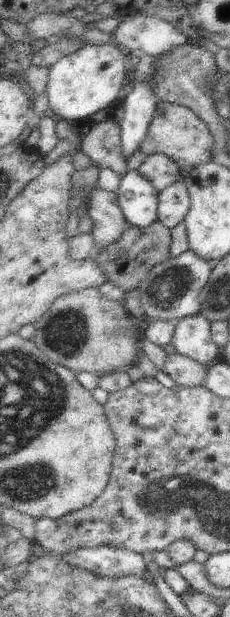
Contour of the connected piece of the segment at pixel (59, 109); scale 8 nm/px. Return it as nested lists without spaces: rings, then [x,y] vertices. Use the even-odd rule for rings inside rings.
[[[114,42],[102,45],[84,45],[74,53],[60,57],[49,69],[46,93],[49,113],[55,119],[84,124],[96,112],[109,109],[117,102],[122,86],[128,80],[130,67],[127,52]]]

